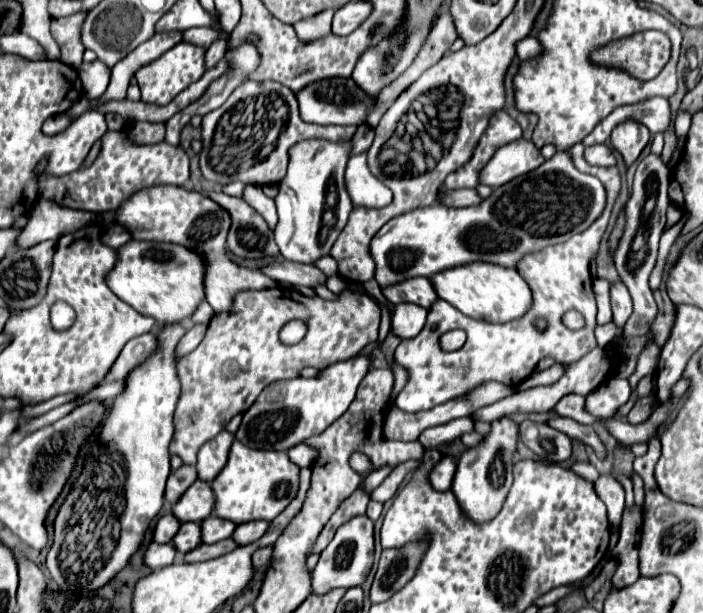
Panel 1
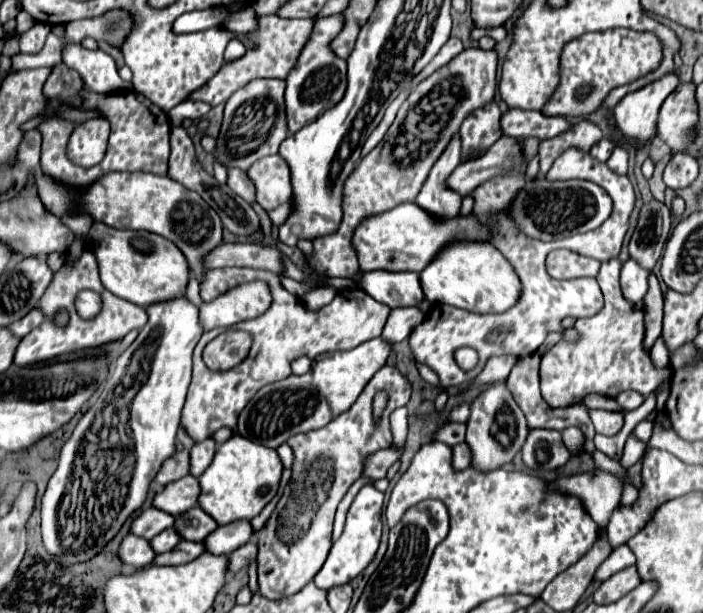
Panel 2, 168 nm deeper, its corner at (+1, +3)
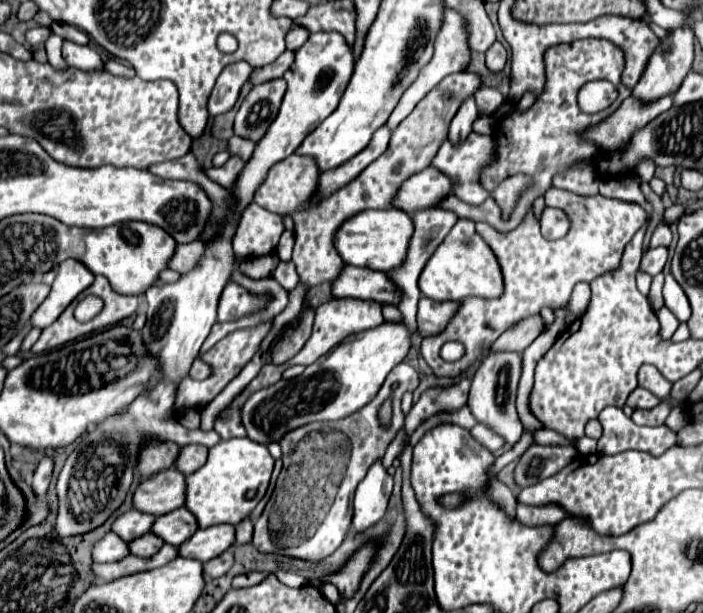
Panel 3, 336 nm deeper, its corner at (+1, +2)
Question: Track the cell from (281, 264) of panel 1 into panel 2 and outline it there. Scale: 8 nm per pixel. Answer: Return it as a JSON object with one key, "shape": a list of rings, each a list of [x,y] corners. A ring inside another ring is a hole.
{"shape":[[[221,243],[205,259],[207,269],[215,267],[251,267],[267,269],[275,275],[283,275],[285,265],[281,251],[275,247],[265,247],[261,243]]]}

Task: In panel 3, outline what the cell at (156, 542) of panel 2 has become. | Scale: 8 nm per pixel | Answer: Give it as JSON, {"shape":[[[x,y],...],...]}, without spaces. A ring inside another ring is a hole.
{"shape":[[[143,534],[139,538],[135,538],[135,542],[127,542],[127,548],[131,554],[141,556],[141,558],[151,558],[153,554],[157,554],[161,550],[165,542],[161,538],[157,538],[155,534]]]}

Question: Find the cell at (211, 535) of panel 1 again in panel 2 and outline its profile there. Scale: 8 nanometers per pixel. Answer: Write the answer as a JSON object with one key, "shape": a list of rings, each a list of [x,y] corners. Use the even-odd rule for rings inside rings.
{"shape":[[[193,507],[175,519],[175,529],[187,541],[203,541],[217,527],[217,521],[211,519],[201,507]]]}

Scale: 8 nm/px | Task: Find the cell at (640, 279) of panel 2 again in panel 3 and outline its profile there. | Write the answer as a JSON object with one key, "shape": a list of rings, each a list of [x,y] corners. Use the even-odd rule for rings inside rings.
{"shape":[[[661,246],[661,248],[653,248],[653,250],[649,250],[649,252],[643,254],[641,268],[643,268],[647,274],[655,276],[655,274],[661,272],[663,266],[667,264],[667,256],[669,256],[669,250],[667,250],[665,246]]]}

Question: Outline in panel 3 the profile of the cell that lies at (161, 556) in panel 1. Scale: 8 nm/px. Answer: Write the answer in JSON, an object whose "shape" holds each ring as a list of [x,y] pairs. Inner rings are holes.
{"shape":[[[115,532],[105,534],[105,538],[95,542],[91,550],[93,562],[115,562],[117,558],[125,558],[127,554],[127,544],[121,538],[117,538]]]}

